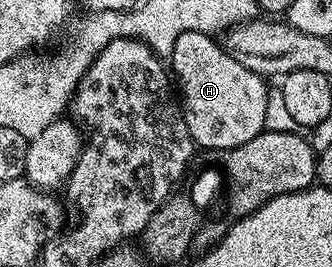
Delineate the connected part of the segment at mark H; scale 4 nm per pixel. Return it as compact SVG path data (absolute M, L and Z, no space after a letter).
M185 32L176 38L174 53L168 58L172 69L173 79L176 81L177 91L180 93L180 103L186 114L186 125L192 134L195 145L199 149L211 148L217 154L225 154L236 146L244 146L244 142L252 142L256 134L265 129L264 114L268 111L271 93L266 92L267 81L257 76L248 66L236 62L232 54L226 51L221 43L218 44L213 35L205 32Z

